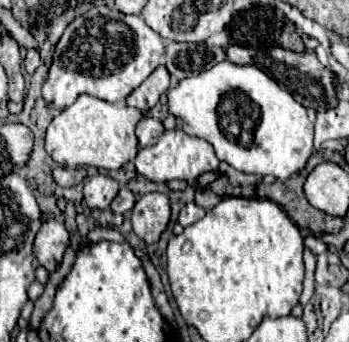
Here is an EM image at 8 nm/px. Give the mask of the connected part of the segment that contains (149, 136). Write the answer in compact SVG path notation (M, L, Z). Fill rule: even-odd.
M142 117L136 125L136 137L138 137L138 147L148 147L152 143L156 143L160 131L162 131L162 123L158 119L152 117Z

